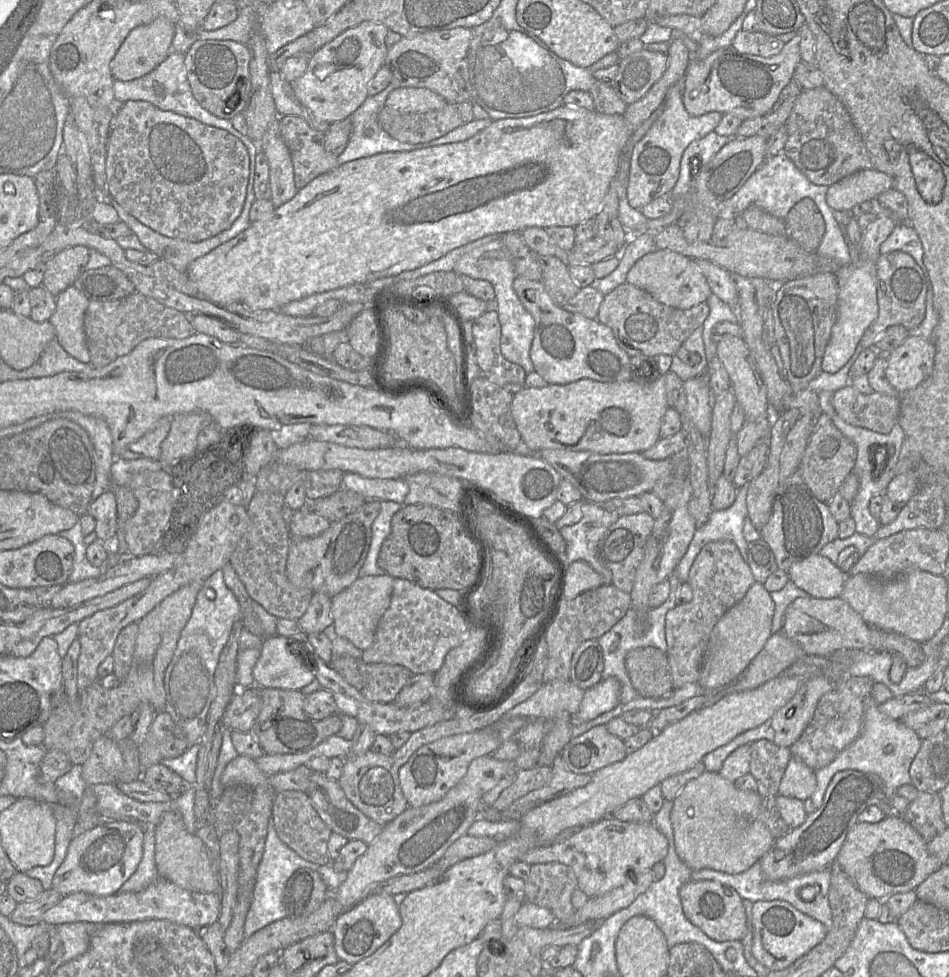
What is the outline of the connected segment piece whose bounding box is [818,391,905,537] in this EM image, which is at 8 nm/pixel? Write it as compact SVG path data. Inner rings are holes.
M821 391L818 393L818 396L820 411L830 416L835 426L856 446L857 457L852 473L859 479L859 489L856 497L850 504L850 512L855 522L855 531L859 534L873 537L882 525L879 520L871 514L869 502L875 495L884 494L887 485L895 476L895 468L902 443L905 439L905 433L898 422L887 434L881 434L866 428L850 425L836 413L832 405L833 392Z

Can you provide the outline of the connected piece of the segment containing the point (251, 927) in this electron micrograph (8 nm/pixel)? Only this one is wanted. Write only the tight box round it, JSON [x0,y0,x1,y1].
[244,819,348,938]

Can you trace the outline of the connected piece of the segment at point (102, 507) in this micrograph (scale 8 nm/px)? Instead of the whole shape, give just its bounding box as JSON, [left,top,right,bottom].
[88,489,117,542]

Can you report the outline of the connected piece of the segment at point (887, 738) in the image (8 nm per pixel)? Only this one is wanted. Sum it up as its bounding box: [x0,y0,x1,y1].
[810,696,922,809]

